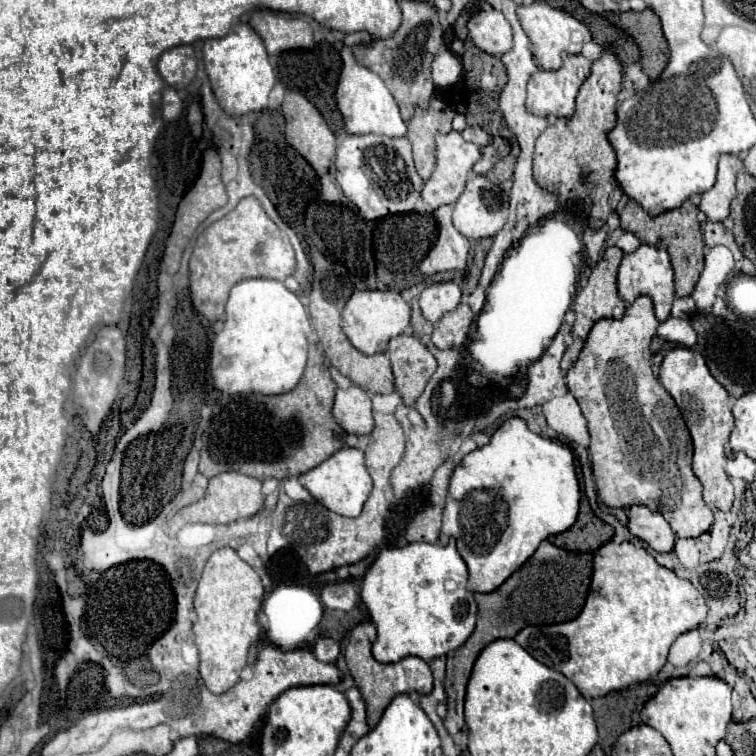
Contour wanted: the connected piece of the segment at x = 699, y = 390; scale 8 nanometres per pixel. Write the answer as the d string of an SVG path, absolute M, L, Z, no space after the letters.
M682 346L672 348L664 356L660 366L660 382L674 398L692 434L692 442L694 442L692 470L704 486L704 502L722 512L728 512L732 508L734 490L724 472L726 466L724 446L730 438L730 432L734 430L734 416L730 410L730 396L726 388L722 388L722 384L718 384L718 380L710 376L710 370L706 368L706 360L698 350L682 348Z

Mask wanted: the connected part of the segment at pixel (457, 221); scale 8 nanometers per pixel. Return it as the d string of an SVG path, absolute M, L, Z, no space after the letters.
M472 176L466 184L466 190L458 198L454 206L454 226L456 230L470 238L470 240L480 240L480 238L490 238L498 234L506 222L508 214L508 196L502 192L498 186L494 186L486 176Z

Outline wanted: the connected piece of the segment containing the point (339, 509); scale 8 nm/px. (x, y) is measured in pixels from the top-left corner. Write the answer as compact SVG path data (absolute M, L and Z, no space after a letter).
M342 448L342 450L338 450L328 460L318 464L310 472L302 474L298 478L298 482L318 502L322 502L326 508L330 508L336 514L348 516L348 518L354 518L354 516L358 516L362 512L362 506L364 506L364 502L368 500L368 496L372 492L372 480L370 480L370 474L366 470L366 464L364 464L364 452L360 452L356 448Z

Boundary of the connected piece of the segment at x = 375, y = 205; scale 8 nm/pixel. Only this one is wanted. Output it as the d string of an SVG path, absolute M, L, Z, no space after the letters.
M346 136L336 148L336 180L344 196L358 206L364 220L412 212L422 192L422 178L418 176L408 138Z

